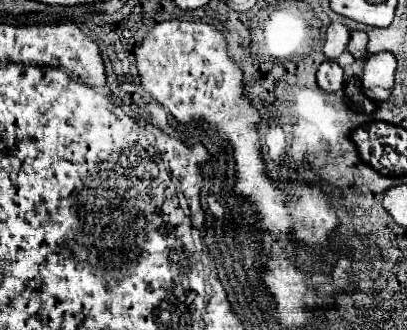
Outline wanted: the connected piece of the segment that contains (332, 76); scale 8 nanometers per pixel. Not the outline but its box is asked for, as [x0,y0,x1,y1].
[315,61,343,93]

